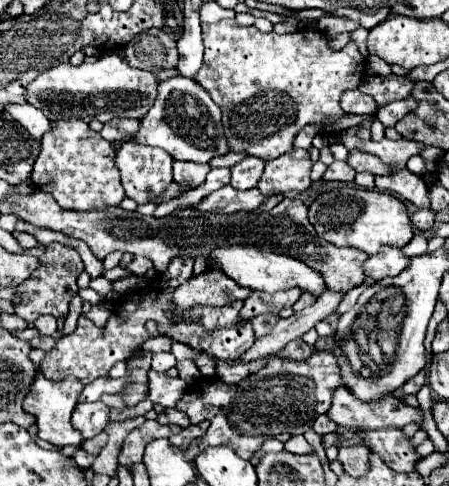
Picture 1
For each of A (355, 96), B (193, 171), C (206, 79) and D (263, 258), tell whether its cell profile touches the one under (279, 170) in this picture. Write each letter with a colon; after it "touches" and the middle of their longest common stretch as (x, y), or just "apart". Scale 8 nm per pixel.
A: apart
B: apart
C: touches (279, 156)
D: apart

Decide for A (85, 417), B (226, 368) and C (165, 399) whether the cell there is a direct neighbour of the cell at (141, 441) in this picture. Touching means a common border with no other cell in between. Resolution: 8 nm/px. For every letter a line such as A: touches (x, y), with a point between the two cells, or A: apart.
A: apart
B: apart
C: apart

